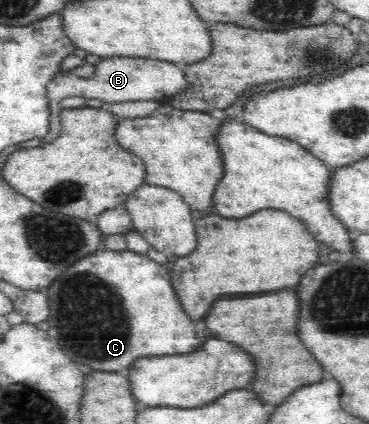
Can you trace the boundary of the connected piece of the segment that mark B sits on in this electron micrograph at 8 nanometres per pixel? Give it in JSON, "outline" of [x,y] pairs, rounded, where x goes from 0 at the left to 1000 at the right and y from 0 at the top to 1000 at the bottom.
{"outline":[[[320,132],[274,137],[255,156],[249,184],[222,184],[168,167],[130,198],[130,245],[136,245],[136,302],[125,335],[157,323],[165,304],[160,245],[184,229],[266,231],[276,241],[352,241],[363,236],[425,236],[439,245],[504,208],[499,167],[474,151],[428,139]]]}

